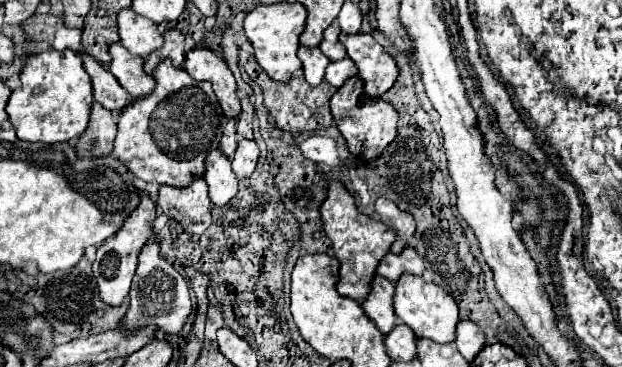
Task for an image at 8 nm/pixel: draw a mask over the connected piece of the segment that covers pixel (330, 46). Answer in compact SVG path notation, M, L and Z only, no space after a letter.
M334 21L326 31L324 31L324 39L320 43L320 49L326 57L330 57L332 61L340 61L346 57L346 49L342 47L338 35L342 33L342 29L338 27L338 21Z

